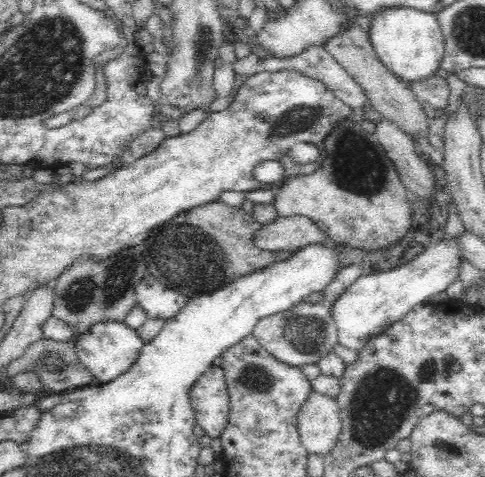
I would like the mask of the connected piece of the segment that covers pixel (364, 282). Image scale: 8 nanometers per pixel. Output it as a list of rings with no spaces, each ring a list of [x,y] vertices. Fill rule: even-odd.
[[[446,237],[406,264],[392,270],[371,274],[365,272],[359,276],[330,308],[339,343],[355,351],[365,348],[370,339],[376,338],[404,315],[408,315],[413,307],[429,302],[430,296],[446,290],[459,275],[462,258],[464,255],[460,249],[460,238]]]

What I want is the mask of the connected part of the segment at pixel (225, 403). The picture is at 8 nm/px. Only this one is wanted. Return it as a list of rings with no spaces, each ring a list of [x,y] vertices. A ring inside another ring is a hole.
[[[210,365],[196,380],[190,391],[190,404],[197,425],[210,438],[220,437],[228,424],[231,411],[224,369],[221,366]]]

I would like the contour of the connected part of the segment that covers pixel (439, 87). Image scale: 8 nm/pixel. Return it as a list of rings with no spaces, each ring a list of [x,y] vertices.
[[[430,75],[427,79],[409,84],[410,90],[417,96],[428,118],[444,117],[444,108],[448,106],[450,89],[445,78]]]

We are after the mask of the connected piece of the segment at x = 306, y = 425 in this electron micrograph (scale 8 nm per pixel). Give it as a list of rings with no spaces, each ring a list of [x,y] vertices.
[[[312,389],[297,416],[299,437],[310,454],[326,456],[342,430],[337,399]]]

